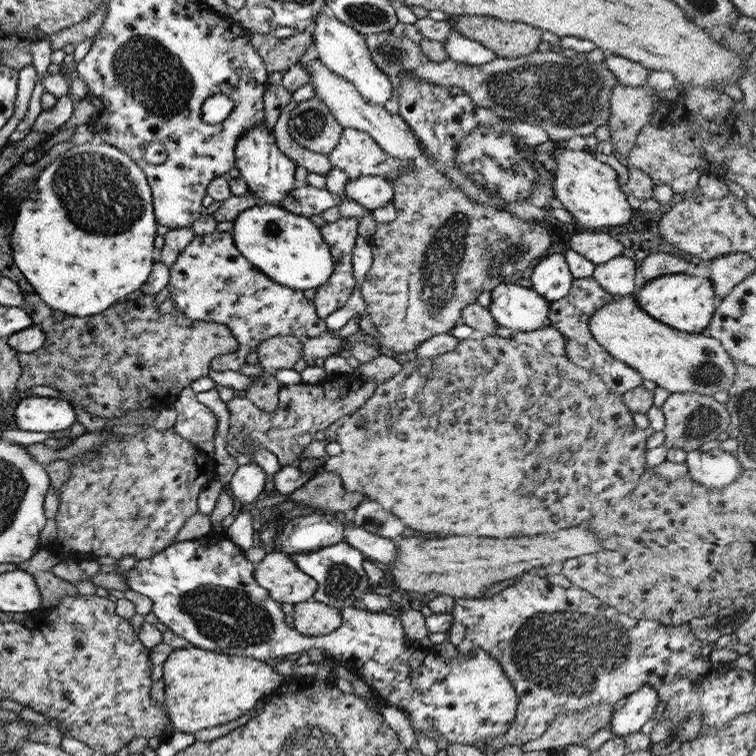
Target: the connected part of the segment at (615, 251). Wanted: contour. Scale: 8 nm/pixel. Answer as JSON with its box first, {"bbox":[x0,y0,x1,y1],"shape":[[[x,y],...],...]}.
{"bbox":[569,231,623,265],"shape":[[[594,231],[581,232],[581,234],[571,236],[569,246],[573,252],[580,254],[594,265],[603,264],[603,262],[619,256],[623,250],[623,245],[614,237],[607,233]]]}

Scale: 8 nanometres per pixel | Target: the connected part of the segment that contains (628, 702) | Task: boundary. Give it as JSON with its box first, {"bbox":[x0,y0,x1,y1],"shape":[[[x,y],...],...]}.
{"bbox":[608,684,657,737],"shape":[[[642,684],[625,698],[621,697],[612,708],[608,724],[609,732],[615,737],[638,732],[639,728],[651,718],[657,702],[655,690],[646,684]]]}

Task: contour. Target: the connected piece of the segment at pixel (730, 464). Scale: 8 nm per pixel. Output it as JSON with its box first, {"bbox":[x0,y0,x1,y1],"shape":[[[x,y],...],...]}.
{"bbox":[683,448,743,488],"shape":[[[720,448],[706,452],[699,449],[689,451],[683,463],[690,480],[707,488],[729,486],[743,469],[733,453]]]}

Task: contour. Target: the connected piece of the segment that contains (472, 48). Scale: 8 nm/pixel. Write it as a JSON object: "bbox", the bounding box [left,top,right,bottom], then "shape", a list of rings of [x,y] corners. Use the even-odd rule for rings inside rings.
{"bbox":[442,21,497,65],"shape":[[[453,21],[450,33],[442,43],[444,44],[443,50],[447,54],[447,59],[461,62],[461,64],[485,65],[497,58],[491,50],[457,32]]]}

